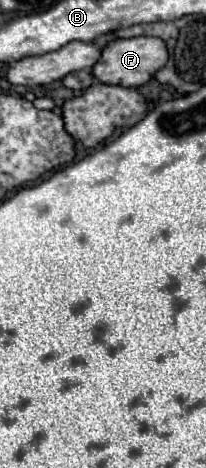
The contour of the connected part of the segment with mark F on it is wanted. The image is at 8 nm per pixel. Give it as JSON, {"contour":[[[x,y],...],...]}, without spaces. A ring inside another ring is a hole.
{"contour":[[[134,37],[134,39],[114,39],[104,45],[98,63],[92,67],[92,75],[106,85],[120,87],[140,87],[150,81],[150,77],[164,67],[168,61],[168,51],[162,39],[158,37]]]}

